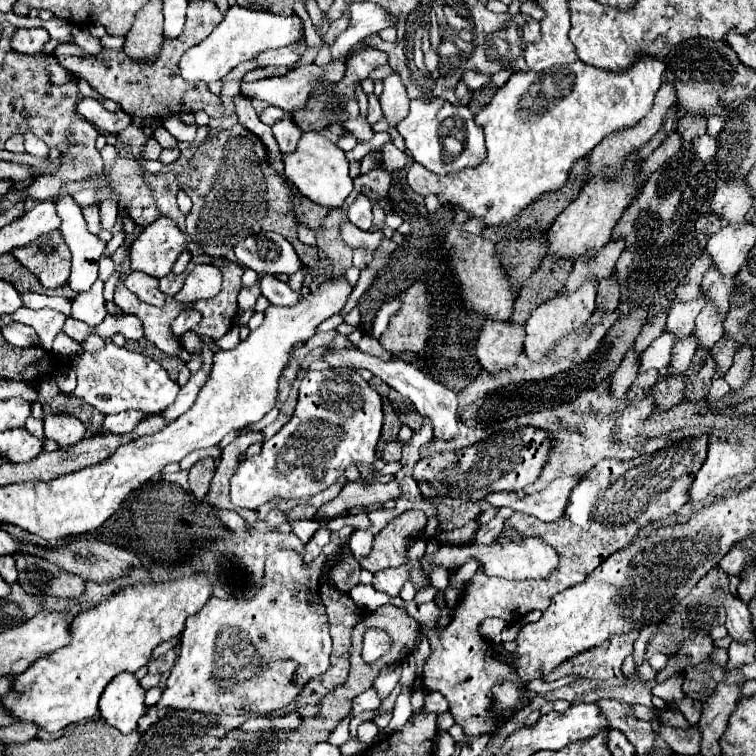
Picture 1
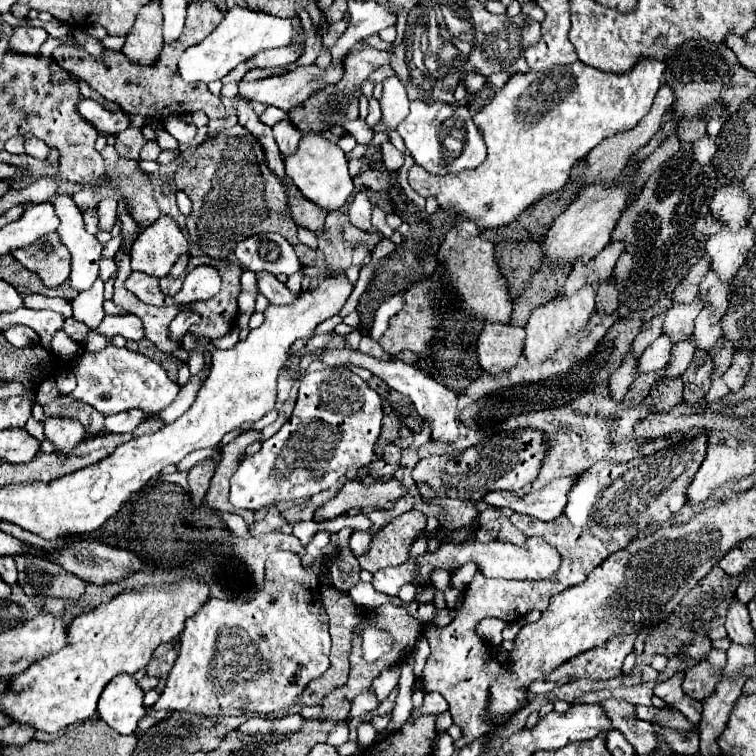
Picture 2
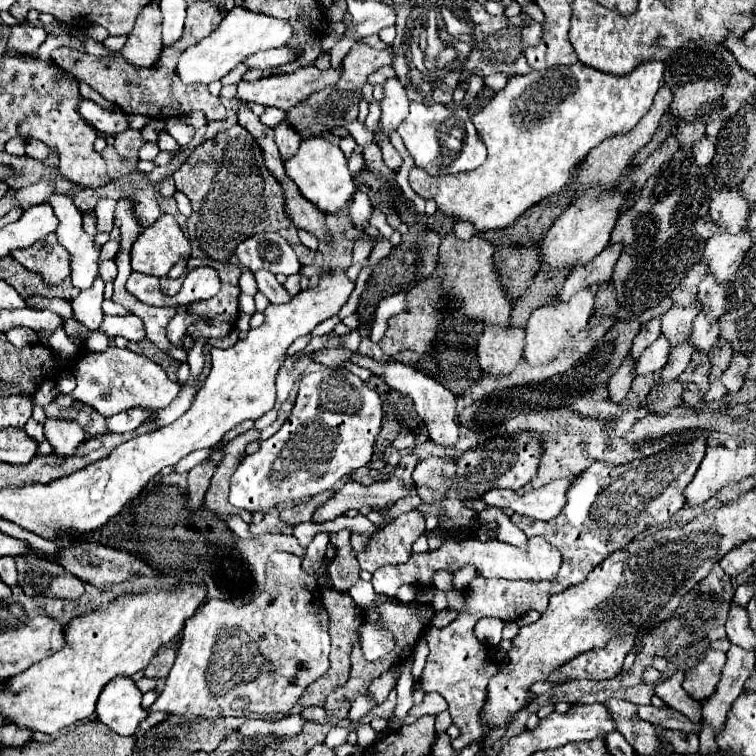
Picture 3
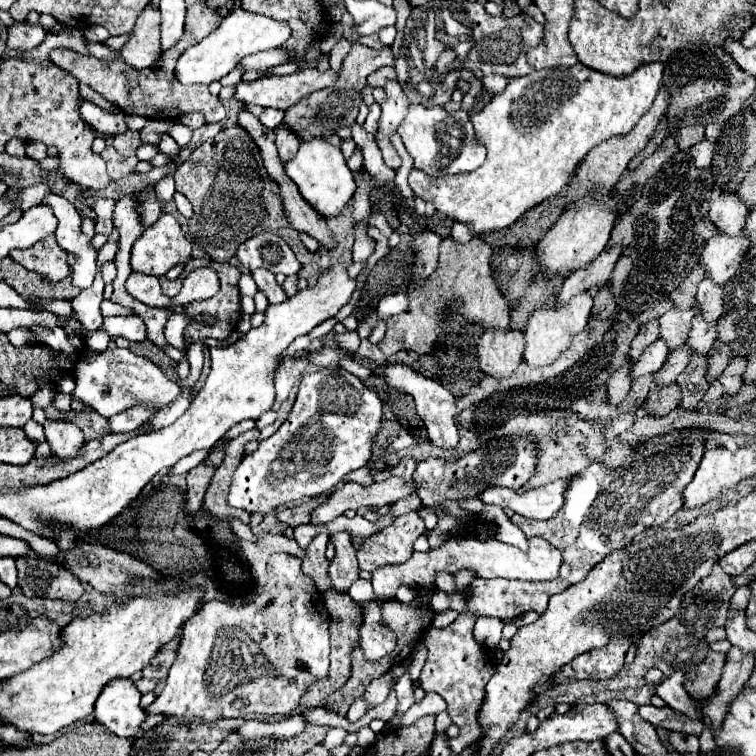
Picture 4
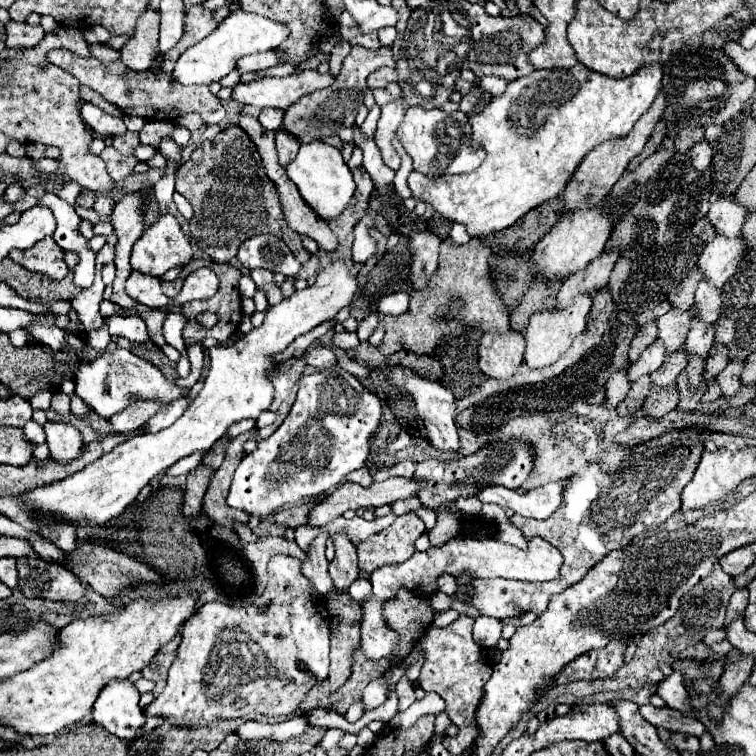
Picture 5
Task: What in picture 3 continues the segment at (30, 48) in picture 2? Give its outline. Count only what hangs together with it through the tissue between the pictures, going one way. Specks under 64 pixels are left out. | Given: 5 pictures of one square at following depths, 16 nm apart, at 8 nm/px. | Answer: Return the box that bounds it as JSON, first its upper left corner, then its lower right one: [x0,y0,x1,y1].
[8,24,46,52]

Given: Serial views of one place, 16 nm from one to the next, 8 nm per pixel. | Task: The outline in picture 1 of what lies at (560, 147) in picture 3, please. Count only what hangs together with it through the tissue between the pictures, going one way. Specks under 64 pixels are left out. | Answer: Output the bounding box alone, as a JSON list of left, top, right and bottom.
[408,56,664,226]

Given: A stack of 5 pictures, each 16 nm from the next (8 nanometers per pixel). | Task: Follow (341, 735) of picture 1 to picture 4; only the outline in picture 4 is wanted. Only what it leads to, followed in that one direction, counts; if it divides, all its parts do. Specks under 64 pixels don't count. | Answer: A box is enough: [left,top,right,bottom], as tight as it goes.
[322,728,346,748]

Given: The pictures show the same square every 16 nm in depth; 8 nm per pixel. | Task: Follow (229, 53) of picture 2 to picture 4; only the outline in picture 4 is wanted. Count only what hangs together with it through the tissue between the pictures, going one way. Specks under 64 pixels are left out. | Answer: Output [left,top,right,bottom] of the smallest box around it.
[174,8,290,84]

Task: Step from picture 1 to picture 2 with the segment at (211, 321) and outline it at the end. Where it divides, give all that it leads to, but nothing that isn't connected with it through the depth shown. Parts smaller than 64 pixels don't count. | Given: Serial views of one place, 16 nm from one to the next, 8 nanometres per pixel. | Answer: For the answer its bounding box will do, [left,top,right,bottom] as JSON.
[188,260,242,338]

